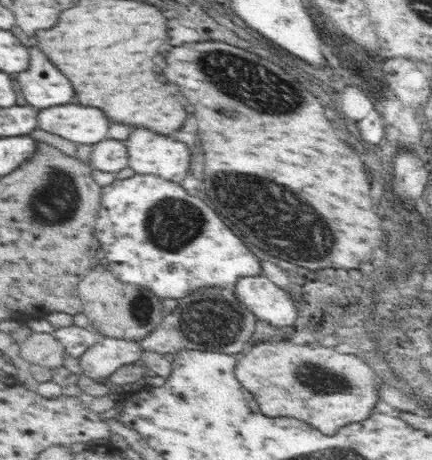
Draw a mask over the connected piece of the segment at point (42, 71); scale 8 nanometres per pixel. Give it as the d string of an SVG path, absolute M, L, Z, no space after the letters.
M37 44L29 49L29 66L16 75L27 104L38 109L77 104L71 82L49 62Z

